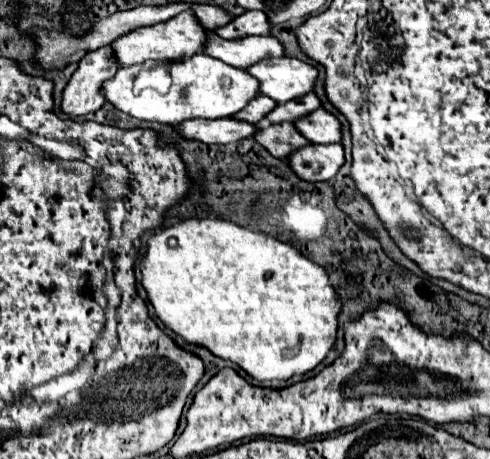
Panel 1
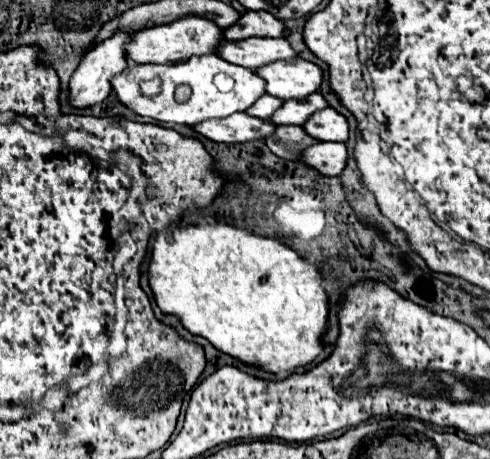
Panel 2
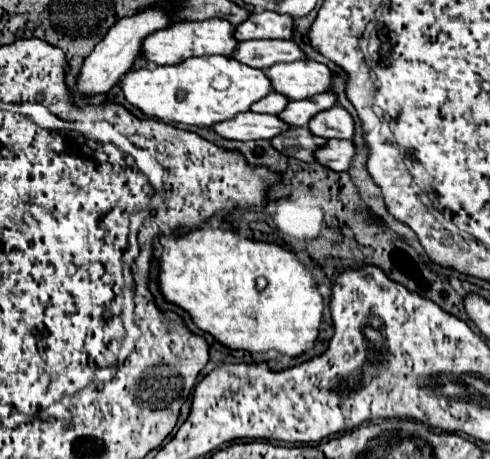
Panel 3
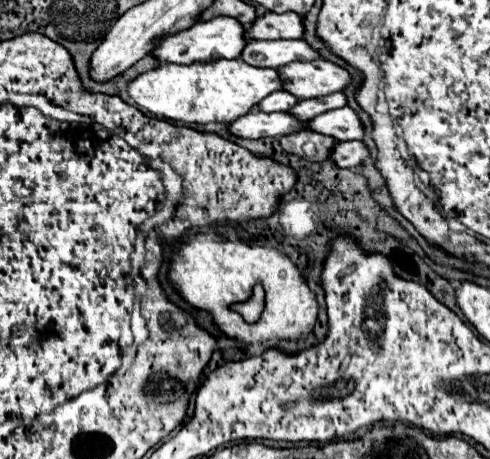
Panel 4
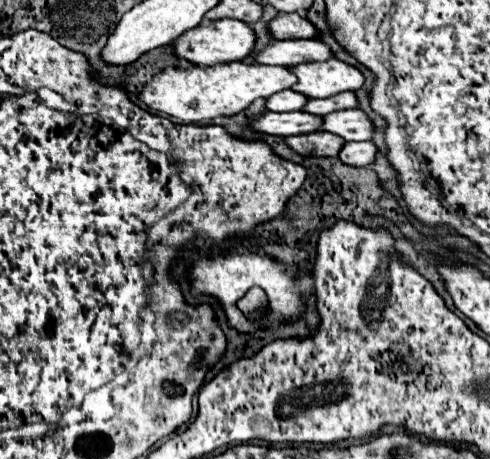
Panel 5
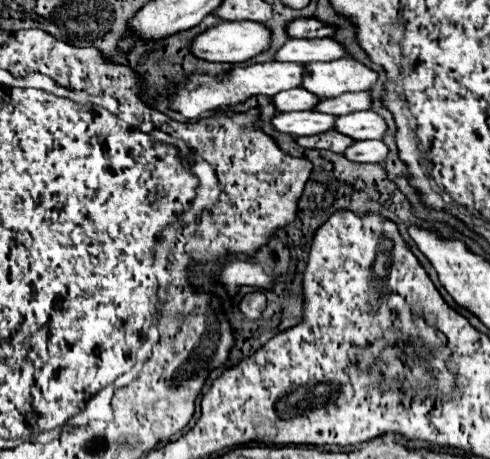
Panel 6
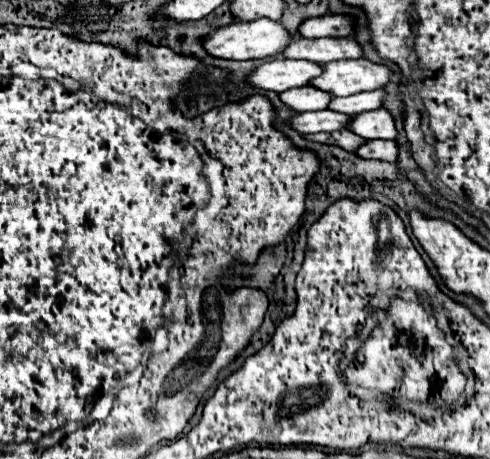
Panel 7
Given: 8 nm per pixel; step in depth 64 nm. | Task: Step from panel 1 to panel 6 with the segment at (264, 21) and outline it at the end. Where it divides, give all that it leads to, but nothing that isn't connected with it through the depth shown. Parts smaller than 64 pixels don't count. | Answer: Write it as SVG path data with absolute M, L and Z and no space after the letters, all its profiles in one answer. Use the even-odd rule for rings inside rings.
M294 18L286 24L290 38L326 38L334 34L334 26L324 26L316 18Z

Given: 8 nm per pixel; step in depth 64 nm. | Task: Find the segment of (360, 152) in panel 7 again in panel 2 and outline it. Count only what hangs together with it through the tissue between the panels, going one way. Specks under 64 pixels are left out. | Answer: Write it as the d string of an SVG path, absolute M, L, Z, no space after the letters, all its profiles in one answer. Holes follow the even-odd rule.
M318 142L306 148L300 162L314 168L324 176L338 176L346 166L346 144L344 142Z

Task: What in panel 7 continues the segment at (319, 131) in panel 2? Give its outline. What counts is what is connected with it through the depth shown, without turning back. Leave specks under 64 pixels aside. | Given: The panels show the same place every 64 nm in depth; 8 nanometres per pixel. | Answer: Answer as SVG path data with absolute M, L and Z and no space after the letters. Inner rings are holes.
M378 108L372 112L362 112L360 116L352 116L350 120L352 120L352 124L348 124L348 130L364 140L374 140L374 138L392 140L392 138L396 138L394 118L384 108Z

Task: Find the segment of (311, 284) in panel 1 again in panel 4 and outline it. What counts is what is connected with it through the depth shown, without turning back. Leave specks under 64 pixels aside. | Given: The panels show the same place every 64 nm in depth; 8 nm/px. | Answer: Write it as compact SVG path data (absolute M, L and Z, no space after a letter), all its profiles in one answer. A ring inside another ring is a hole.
M198 232L188 242L180 244L170 256L168 280L184 302L194 310L212 318L212 324L228 338L244 344L256 342L298 342L312 334L318 318L318 302L308 288L306 278L296 264L276 248L232 242L218 232ZM256 282L264 284L264 310L260 320L248 324L242 314L234 312L234 304L246 302L252 296Z

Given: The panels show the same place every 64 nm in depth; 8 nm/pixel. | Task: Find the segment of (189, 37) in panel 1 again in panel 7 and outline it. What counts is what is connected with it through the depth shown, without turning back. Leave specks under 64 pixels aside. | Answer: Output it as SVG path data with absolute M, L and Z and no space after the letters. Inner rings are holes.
M260 18L252 22L232 22L212 34L206 36L204 50L214 58L226 58L226 60L254 60L254 58L268 58L268 56L280 56L292 36L274 20Z

